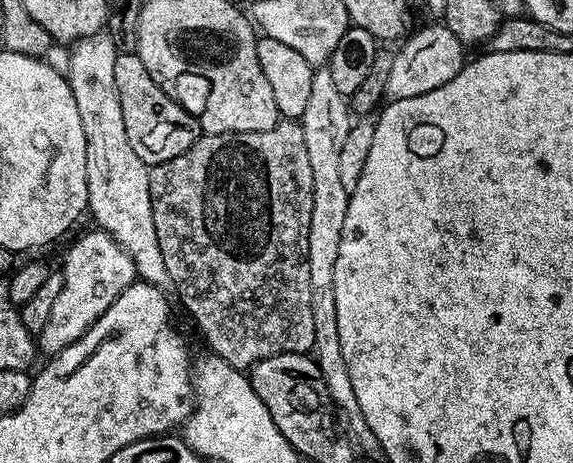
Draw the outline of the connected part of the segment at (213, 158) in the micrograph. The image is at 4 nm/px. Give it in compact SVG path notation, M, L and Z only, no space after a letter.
M279 119L272 130L259 132L225 132L224 134L199 135L197 142L184 154L150 169L150 201L152 222L156 226L156 242L160 242L160 254L164 254L165 275L170 276L184 307L198 323L202 336L211 353L234 368L249 370L256 362L285 352L309 353L314 346L318 329L312 326L312 282L308 278L308 230L312 222L312 165L308 162L308 146L304 146L304 130L301 123Z

